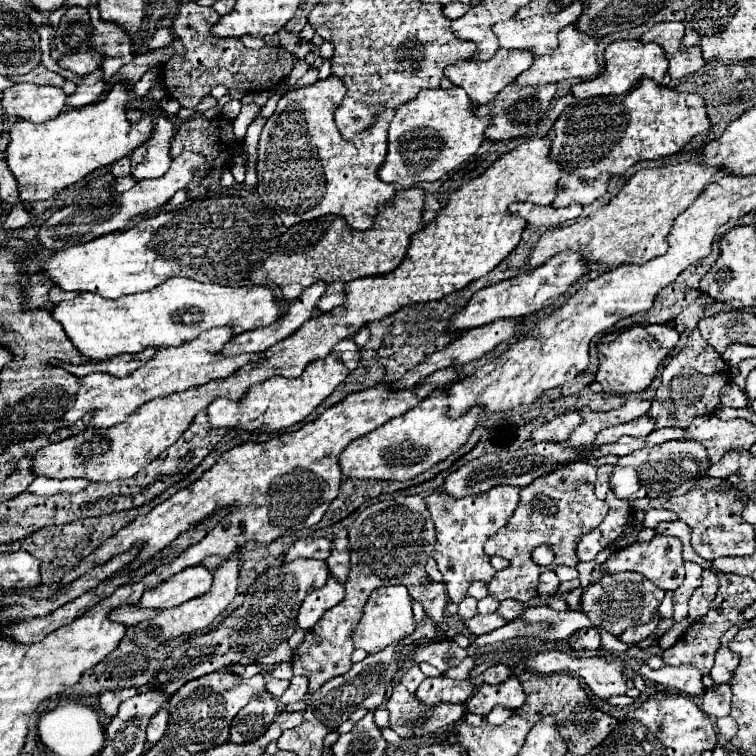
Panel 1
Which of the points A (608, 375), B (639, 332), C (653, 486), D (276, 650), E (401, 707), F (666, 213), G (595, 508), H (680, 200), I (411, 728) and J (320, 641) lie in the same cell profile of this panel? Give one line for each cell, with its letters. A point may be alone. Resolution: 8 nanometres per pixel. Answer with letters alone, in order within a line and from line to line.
A B
C
D
E I
F H
G
J

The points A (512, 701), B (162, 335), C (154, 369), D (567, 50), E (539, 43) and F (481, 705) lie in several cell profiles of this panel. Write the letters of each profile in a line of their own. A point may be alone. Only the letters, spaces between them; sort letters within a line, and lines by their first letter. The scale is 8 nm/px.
A F
B
C
D
E

